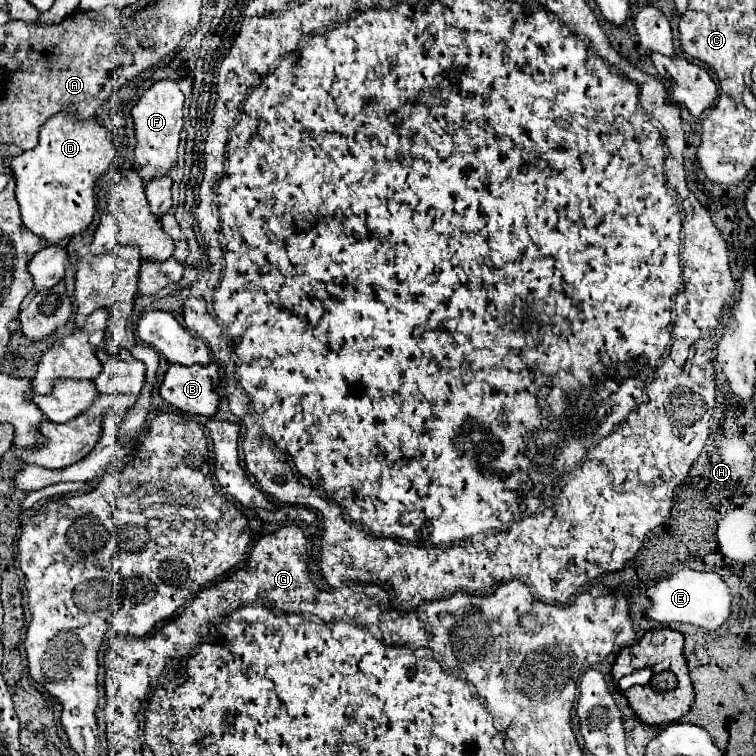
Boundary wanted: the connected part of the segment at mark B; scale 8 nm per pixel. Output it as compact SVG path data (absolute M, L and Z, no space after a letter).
M169 366L159 386L161 398L185 414L213 416L219 406L219 396L213 386L219 382L219 366Z

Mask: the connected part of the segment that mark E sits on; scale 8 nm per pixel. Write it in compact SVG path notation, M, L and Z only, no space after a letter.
M685 568L651 584L645 594L651 600L651 606L645 610L645 616L661 624L687 622L693 626L701 626L705 630L717 630L731 614L729 588L715 572L695 572Z

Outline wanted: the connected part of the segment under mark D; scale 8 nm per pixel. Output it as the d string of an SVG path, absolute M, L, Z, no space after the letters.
M73 112L57 114L49 118L41 128L39 128L39 144L33 150L21 152L19 156L11 158L13 174L17 180L17 202L21 206L21 220L23 226L33 232L35 236L43 238L47 246L57 246L79 232L87 230L95 216L95 180L103 176L111 166L117 156L117 148L113 142L113 134L99 126L95 120L75 120Z

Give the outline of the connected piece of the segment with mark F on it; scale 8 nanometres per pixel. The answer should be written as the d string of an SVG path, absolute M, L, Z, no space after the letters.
M159 80L147 88L141 98L131 108L131 118L135 126L135 170L149 182L149 178L165 176L177 162L179 132L183 126L183 92L175 80Z

